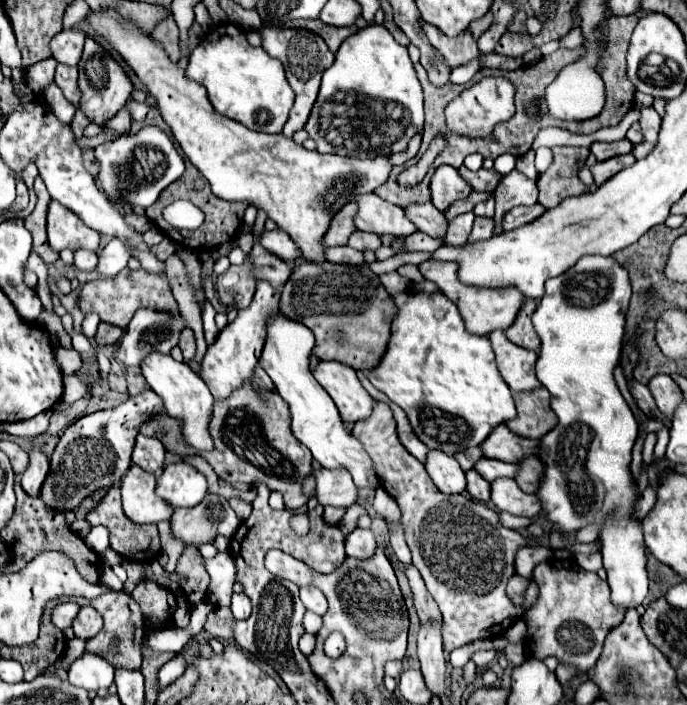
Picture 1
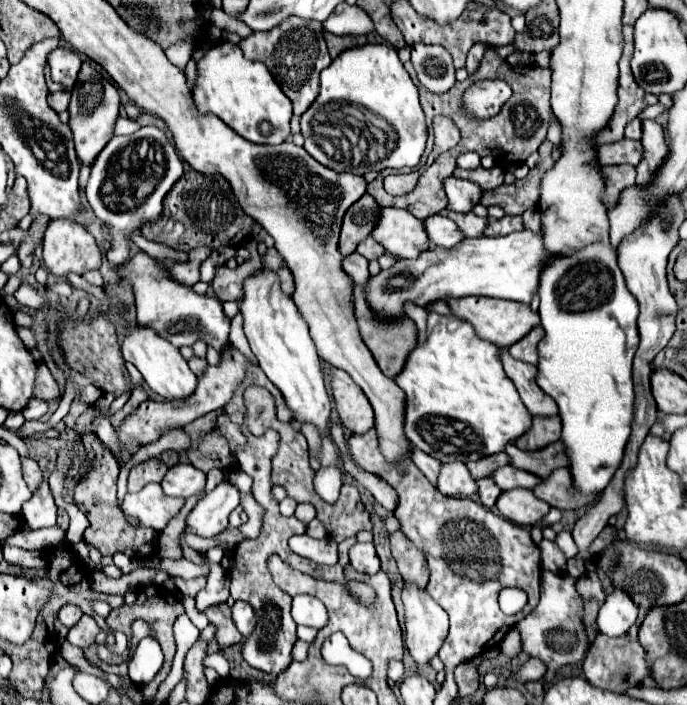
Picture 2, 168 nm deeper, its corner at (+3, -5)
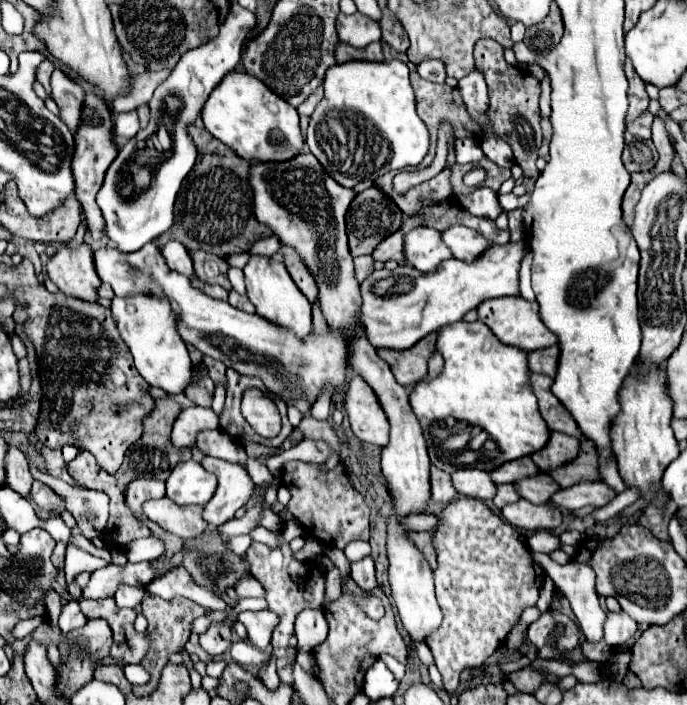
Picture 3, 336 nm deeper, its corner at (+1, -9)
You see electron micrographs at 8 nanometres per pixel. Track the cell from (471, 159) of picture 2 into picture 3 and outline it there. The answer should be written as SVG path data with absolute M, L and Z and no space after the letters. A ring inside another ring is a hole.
M474 138L456 140L456 162L458 164L478 164L484 158L484 152Z

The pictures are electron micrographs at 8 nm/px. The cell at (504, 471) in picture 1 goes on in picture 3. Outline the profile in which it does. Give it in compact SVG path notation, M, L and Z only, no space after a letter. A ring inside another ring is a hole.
M536 474L536 476L528 476L528 478L520 478L516 484L516 490L522 498L530 500L532 504L544 504L550 500L550 496L558 490L558 484L554 484L554 480L550 480L550 476Z

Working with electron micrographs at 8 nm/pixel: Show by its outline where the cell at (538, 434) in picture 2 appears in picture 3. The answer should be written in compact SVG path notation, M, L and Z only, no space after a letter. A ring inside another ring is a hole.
M550 432L550 440L544 448L534 452L530 458L540 470L558 468L558 464L566 464L566 460L578 454L578 438L566 436L562 432Z

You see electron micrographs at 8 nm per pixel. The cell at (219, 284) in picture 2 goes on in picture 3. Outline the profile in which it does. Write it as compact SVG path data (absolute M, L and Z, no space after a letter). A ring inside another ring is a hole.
M190 252L192 260L194 260L194 270L196 276L206 282L206 284L220 284L226 290L232 290L230 282L228 282L228 264L224 258L218 256L210 256L206 252Z

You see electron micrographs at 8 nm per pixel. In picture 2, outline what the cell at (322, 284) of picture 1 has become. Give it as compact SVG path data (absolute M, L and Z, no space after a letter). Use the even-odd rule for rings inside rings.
M362 286L354 288L354 298L356 298L356 318L358 318L358 326L360 326L360 334L362 340L366 342L366 346L370 348L370 352L376 358L376 364L380 366L380 370L388 376L394 378L396 374L400 374L400 370L404 368L404 360L408 360L408 352L412 352L412 348L418 342L418 328L410 318L402 318L400 322L392 322L392 324L382 324L374 318L372 310L366 304L364 298L364 290Z

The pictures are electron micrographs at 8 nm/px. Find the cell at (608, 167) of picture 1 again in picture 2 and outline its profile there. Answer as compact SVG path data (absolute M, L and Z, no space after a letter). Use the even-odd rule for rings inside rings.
M611 165L602 166L604 174L608 176L608 182L606 182L606 196L604 196L604 204L606 208L614 208L616 206L616 200L620 198L620 192L628 186L634 184L634 178L636 178L635 167L626 165Z

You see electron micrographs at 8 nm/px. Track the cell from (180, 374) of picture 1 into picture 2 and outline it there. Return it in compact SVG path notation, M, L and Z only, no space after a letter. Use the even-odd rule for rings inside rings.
M128 322L122 342L122 356L138 368L150 390L166 400L182 400L196 390L198 378L188 368L188 362L182 358L180 350L172 348L172 344L168 344L168 340L164 340L162 336L156 336L152 328L140 328L140 324L136 322Z

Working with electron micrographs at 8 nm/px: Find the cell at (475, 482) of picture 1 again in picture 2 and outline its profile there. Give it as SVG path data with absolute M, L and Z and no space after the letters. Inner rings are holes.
M482 478L478 480L478 496L480 496L480 502L486 506L486 508L492 508L498 500L498 496L502 494L502 490L496 486L496 482L492 478Z

